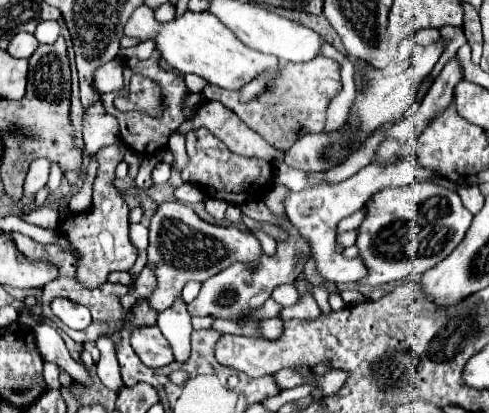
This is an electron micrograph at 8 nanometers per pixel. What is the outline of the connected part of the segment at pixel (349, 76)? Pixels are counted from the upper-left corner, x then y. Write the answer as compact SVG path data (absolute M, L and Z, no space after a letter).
M323 41L321 53L323 53L325 57L335 59L335 61L341 65L343 89L341 89L341 93L331 101L331 105L329 105L331 113L327 113L327 125L325 125L325 131L333 131L333 129L339 129L341 123L347 119L349 107L353 105L353 99L355 99L355 95L357 95L357 89L355 89L355 83L353 83L353 65L351 65L349 57L343 55L341 51L337 51L329 41Z

